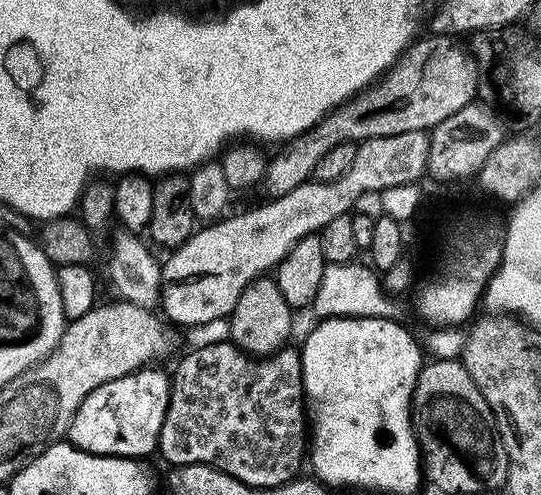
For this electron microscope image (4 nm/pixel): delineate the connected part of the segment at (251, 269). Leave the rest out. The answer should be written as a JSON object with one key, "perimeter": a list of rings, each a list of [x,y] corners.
{"perimeter":[[[423,130],[402,132],[398,136],[382,136],[359,143],[351,167],[344,174],[338,174],[327,180],[309,180],[295,186],[290,192],[277,194],[271,200],[256,206],[253,210],[244,210],[241,214],[229,213],[211,224],[197,229],[181,246],[176,247],[162,262],[162,281],[160,284],[160,302],[164,306],[163,313],[176,322],[189,322],[192,326],[200,326],[203,322],[212,322],[215,318],[227,319],[238,304],[242,292],[256,278],[261,277],[267,262],[279,264],[294,246],[303,238],[309,237],[315,228],[322,228],[334,220],[334,216],[342,216],[353,209],[351,207],[363,194],[371,190],[381,192],[392,185],[415,182],[425,177],[428,169],[429,135]]]}

